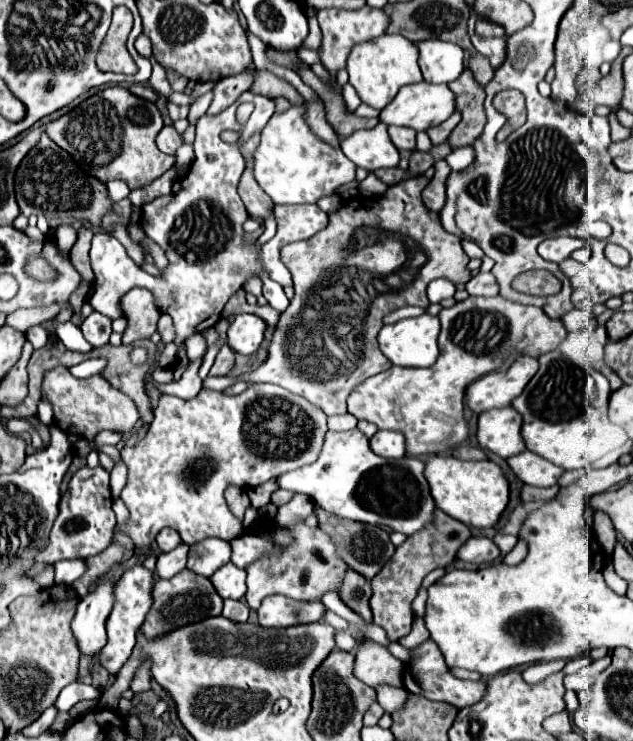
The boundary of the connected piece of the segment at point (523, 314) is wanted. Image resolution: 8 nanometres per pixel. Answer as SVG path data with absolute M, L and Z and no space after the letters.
M501 294L491 298L469 296L451 308L443 308L439 320L439 358L433 366L391 366L389 370L367 378L347 398L349 412L357 420L373 422L379 430L403 432L407 452L413 456L437 454L467 440L469 424L463 416L463 390L469 382L497 370L513 350L537 358L555 350L567 336L561 320L551 320L537 306L509 302Z

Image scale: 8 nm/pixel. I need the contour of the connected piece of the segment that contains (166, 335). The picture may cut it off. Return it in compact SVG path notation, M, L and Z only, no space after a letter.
M163 314L163 316L159 318L157 332L161 334L161 340L163 340L165 344L169 344L169 342L175 340L175 326L173 326L173 318L171 318L169 314Z

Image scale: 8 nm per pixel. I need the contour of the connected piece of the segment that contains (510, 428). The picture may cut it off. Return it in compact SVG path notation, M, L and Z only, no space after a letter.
M513 406L487 410L479 414L477 440L483 450L491 450L501 458L511 458L525 450L521 424L523 420Z

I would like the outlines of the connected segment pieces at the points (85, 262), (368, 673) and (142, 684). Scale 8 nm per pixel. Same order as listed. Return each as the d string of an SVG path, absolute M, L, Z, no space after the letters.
M79 228L79 236L75 246L71 248L71 260L75 264L75 268L79 270L79 274L83 278L87 278L87 282L95 280L93 268L91 268L91 260L89 260L89 248L91 248L91 228Z
M365 640L357 648L355 676L371 688L377 688L381 684L399 688L403 686L403 662L391 656L385 646L375 644L373 640Z
M145 664L143 668L139 668L139 672L135 674L135 678L133 678L133 682L131 682L131 692L133 694L141 694L141 692L145 692L145 690L149 690L151 686L151 674L149 674L149 666Z

